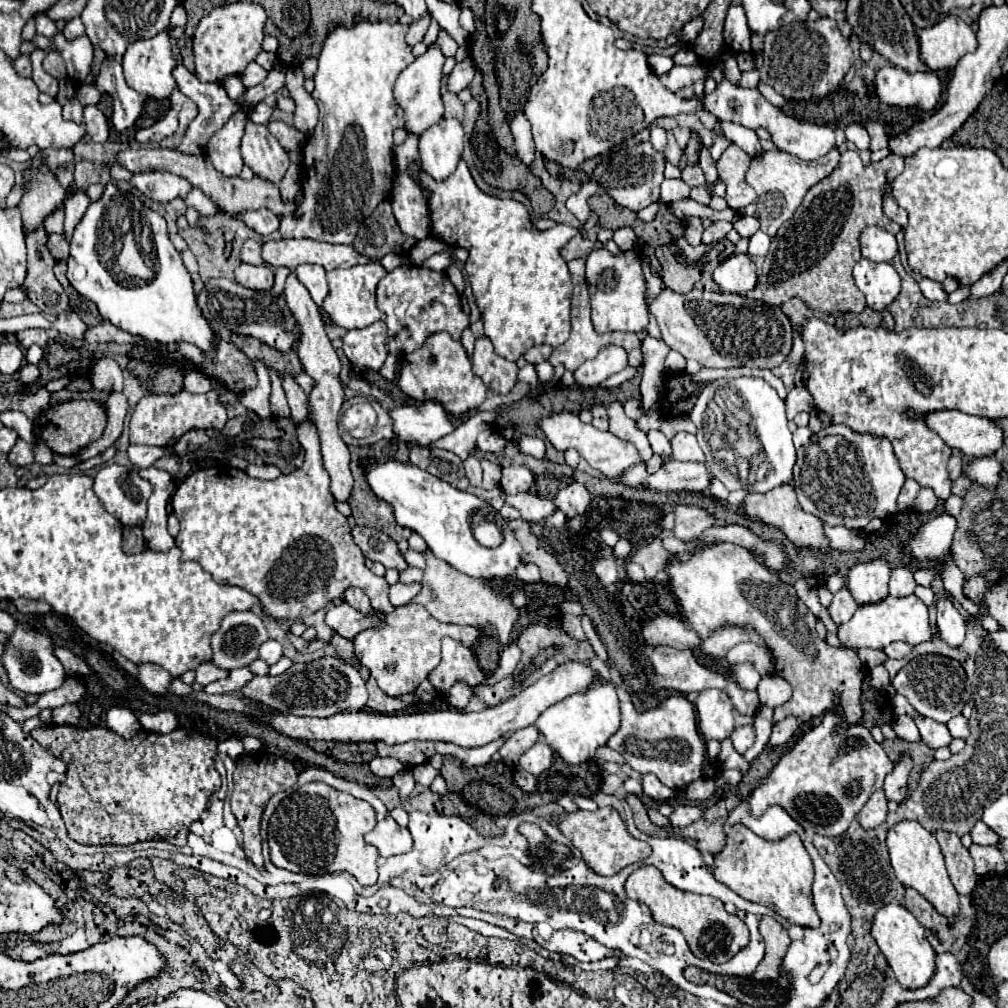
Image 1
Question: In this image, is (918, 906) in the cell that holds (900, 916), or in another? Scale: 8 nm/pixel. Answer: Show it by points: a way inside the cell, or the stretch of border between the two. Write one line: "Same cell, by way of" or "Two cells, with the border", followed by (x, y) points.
Two cells, with the border (903, 904), (916, 917), (918, 923), (924, 927), (926, 939), (937, 954)

